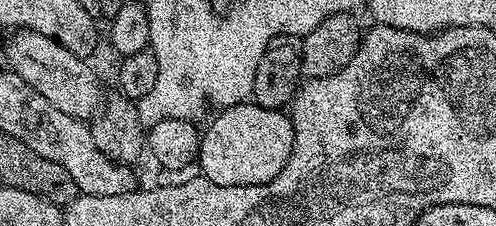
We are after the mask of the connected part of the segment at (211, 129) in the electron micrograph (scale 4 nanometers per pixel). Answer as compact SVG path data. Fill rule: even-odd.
M247 102L221 109L215 116L201 133L196 161L208 182L216 182L216 186L256 186L272 182L284 170L288 154L292 154L294 127L283 109Z

